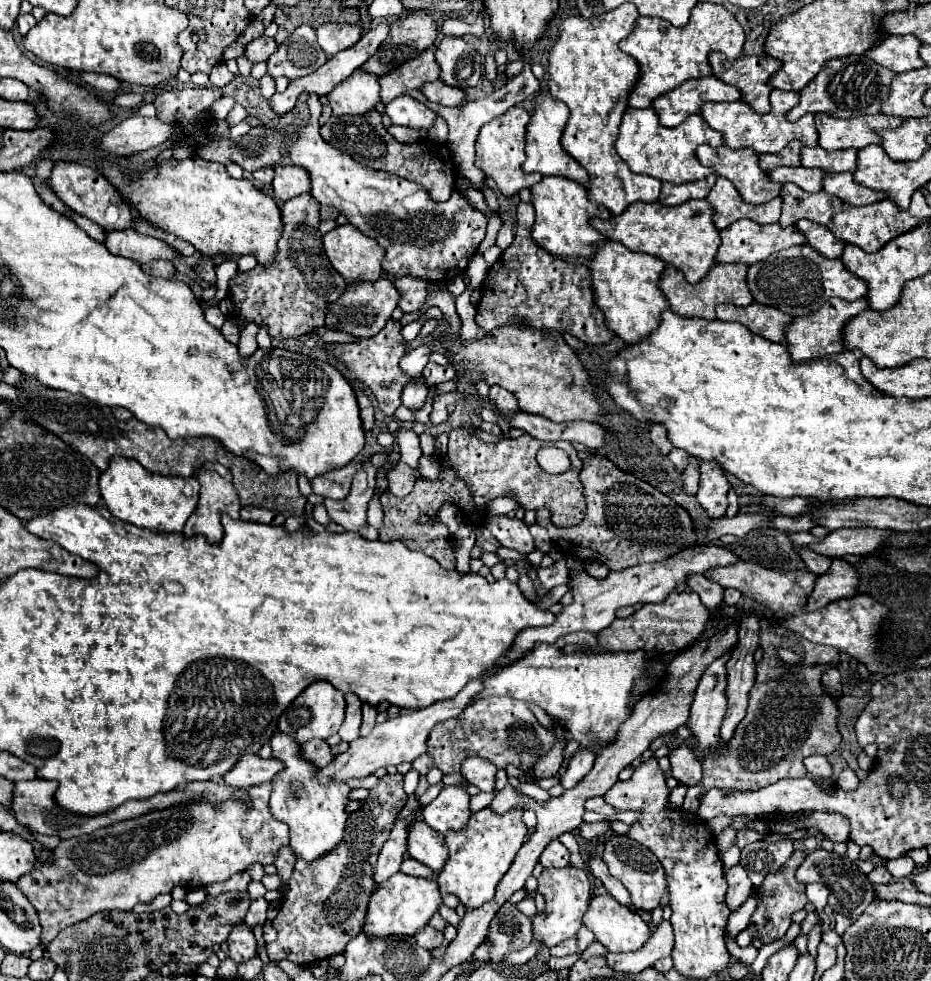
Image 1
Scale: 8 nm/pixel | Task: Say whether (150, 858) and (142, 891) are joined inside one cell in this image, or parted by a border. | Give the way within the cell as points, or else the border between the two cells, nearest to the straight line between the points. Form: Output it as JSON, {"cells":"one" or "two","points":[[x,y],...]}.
{"cells":"one","points":[[141,873]]}

